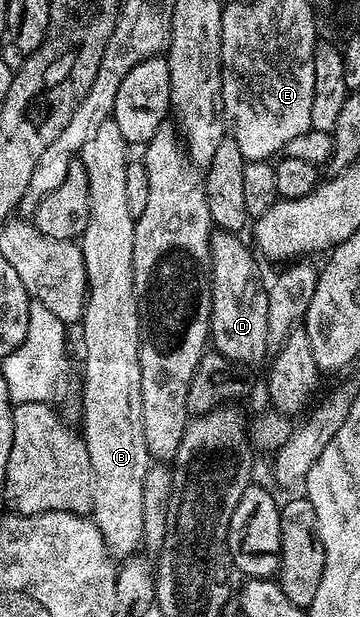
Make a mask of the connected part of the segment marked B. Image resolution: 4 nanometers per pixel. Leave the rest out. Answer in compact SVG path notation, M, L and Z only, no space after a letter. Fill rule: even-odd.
M114 117L101 121L93 129L89 141L80 149L77 159L85 165L85 173L89 173L89 225L85 225L81 236L83 248L83 260L87 270L87 304L83 310L81 328L83 327L83 403L81 402L81 438L89 449L89 465L93 469L93 505L91 515L105 541L108 551L116 560L122 561L136 554L143 546L142 539L142 493L146 471L150 469L153 462L151 454L145 445L145 429L141 421L141 357L139 356L139 296L135 293L135 278L133 277L133 233L135 232L135 221L133 213L129 213L129 192L125 189L125 173L129 162L129 144L125 136L121 134L121 128L117 126Z

